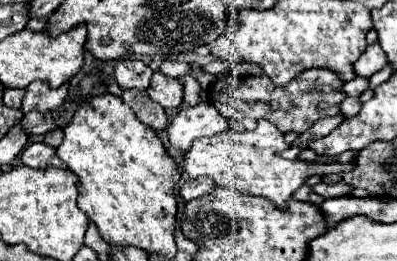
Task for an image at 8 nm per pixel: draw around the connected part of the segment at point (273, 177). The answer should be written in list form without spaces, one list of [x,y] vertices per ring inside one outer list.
[[[260,119],[258,127],[252,131],[226,131],[226,133],[218,133],[210,139],[198,139],[192,143],[192,147],[186,151],[180,171],[182,175],[186,175],[188,179],[196,179],[196,177],[210,177],[218,187],[234,187],[240,193],[246,195],[260,195],[266,197],[270,201],[274,201],[279,208],[287,207],[290,195],[304,185],[306,177],[310,175],[330,175],[330,173],[342,173],[342,171],[350,171],[352,163],[306,163],[300,159],[294,161],[286,161],[286,159],[278,159],[276,153],[286,149],[286,141],[284,141],[284,133],[280,133],[270,121]]]

